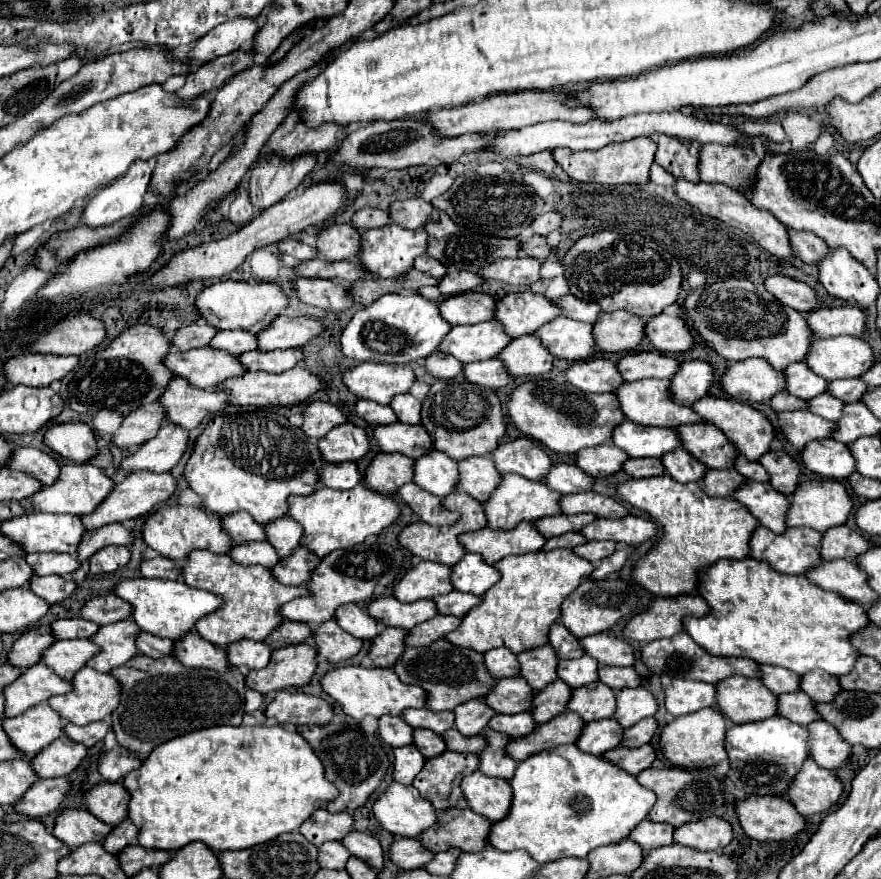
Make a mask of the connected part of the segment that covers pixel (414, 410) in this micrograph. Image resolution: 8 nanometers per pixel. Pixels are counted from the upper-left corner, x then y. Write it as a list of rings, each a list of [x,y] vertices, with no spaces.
[[[409,393],[393,397],[391,409],[397,413],[401,423],[419,423],[421,421],[421,401]]]

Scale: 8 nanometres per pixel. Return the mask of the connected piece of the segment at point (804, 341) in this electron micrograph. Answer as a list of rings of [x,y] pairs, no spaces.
[[[727,279],[727,281],[713,283],[709,287],[693,289],[685,301],[685,315],[687,315],[687,321],[691,323],[691,327],[697,331],[697,335],[711,349],[715,349],[719,355],[723,355],[729,361],[763,357],[775,369],[783,371],[787,365],[803,361],[807,357],[809,345],[813,343],[813,331],[807,327],[805,315],[801,315],[799,311],[795,311],[787,305],[781,305],[771,293],[767,293],[767,289],[763,285],[755,285],[749,279]]]

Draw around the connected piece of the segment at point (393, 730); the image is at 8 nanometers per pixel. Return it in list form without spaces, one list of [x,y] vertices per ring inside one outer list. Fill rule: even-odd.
[[[385,715],[379,719],[379,735],[393,747],[405,747],[413,743],[413,727],[403,721],[403,717]]]

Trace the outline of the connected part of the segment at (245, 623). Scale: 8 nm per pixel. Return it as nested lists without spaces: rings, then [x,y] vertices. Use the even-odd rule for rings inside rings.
[[[193,551],[183,565],[183,581],[189,587],[217,593],[225,599],[225,605],[211,615],[197,621],[197,633],[213,645],[227,647],[241,639],[265,641],[285,619],[281,617],[281,605],[295,597],[305,597],[311,591],[307,587],[289,587],[279,583],[267,567],[237,565],[229,555],[217,555],[209,551]]]

